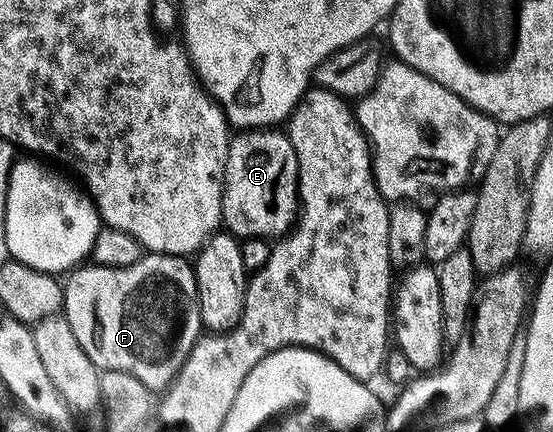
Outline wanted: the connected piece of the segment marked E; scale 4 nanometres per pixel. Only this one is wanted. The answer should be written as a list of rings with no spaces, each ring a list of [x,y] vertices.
[[[281,128],[243,130],[234,133],[227,148],[227,164],[221,197],[224,229],[238,240],[285,237],[299,213],[297,157],[288,133]]]

